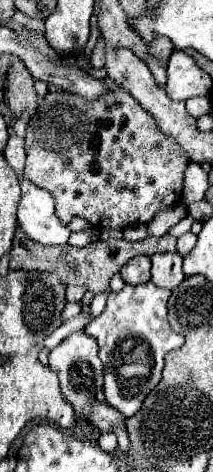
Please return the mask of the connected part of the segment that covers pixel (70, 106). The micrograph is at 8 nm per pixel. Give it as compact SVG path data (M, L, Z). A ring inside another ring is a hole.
M112 88L110 94L90 102L90 100L84 100L76 94L68 94L68 92L48 92L46 98L42 100L42 104L38 106L36 110L36 116L34 116L34 124L30 128L30 122L28 122L28 128L26 128L26 168L24 168L24 178L28 178L30 182L34 182L36 186L48 190L54 198L56 198L56 216L60 218L60 222L68 224L72 218L80 216L80 218L86 218L90 224L94 224L96 228L126 228L128 224L136 224L136 222L150 222L152 216L156 212L160 212L162 208L166 206L172 206L174 202L180 200L180 194L182 194L182 180L184 180L184 170L188 166L188 158L182 154L180 146L172 142L172 138L164 136L156 124L156 120L152 118L150 112L146 112L138 100L132 98L132 94L128 94L124 88Z

